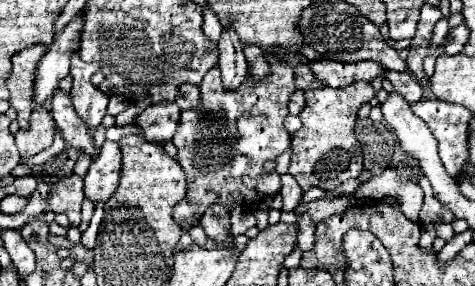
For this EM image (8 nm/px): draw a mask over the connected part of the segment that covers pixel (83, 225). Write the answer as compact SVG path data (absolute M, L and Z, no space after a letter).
M84 198L84 204L82 204L82 222L80 222L80 226L78 226L80 232L84 232L84 230L88 228L90 218L92 218L92 212L94 212L94 204L92 204L88 198Z

